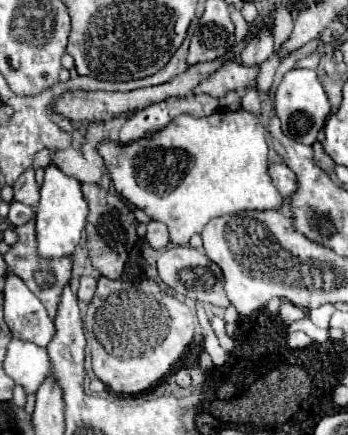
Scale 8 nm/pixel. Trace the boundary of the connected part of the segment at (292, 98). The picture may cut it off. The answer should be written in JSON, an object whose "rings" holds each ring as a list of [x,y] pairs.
{"rings":[[[291,69],[289,73],[285,73],[285,77],[279,83],[277,93],[275,93],[275,113],[281,121],[281,129],[287,137],[291,137],[303,145],[313,145],[317,141],[319,131],[325,125],[327,115],[331,113],[327,93],[325,93],[317,73],[311,69]]]}

